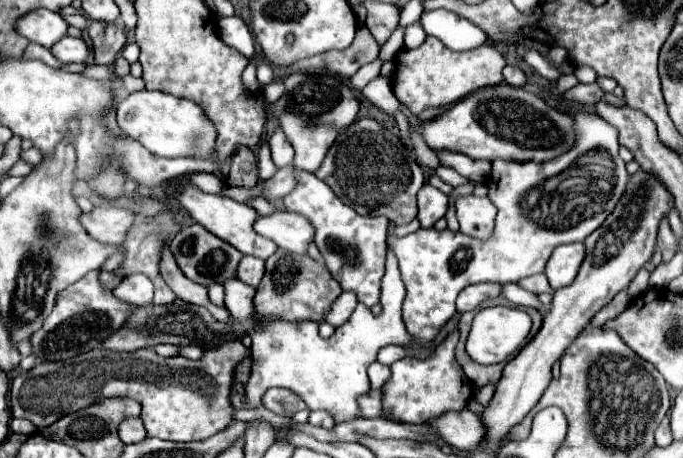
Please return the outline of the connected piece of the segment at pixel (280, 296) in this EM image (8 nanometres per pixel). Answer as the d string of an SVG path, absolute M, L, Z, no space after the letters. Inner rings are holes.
M278 249L270 259L266 259L266 273L256 289L254 305L260 315L278 315L286 321L322 321L322 315L330 309L334 299L342 293L338 281L332 279L328 269L314 261L310 255L294 255L290 251Z

